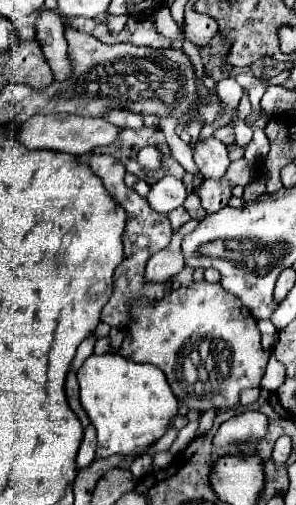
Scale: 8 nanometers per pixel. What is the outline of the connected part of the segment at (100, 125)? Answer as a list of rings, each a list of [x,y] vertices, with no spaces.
[[[37,114],[35,118],[29,118],[25,124],[21,124],[21,130],[17,134],[19,142],[27,148],[49,148],[59,150],[67,154],[87,154],[97,146],[109,146],[117,140],[119,130],[105,118],[83,118],[75,114]]]

